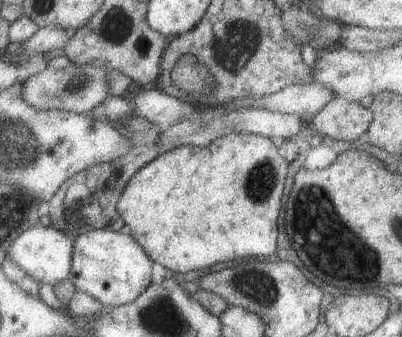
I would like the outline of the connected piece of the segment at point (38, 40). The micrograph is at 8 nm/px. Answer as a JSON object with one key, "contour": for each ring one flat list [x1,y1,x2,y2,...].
{"contour":[[44,27,22,46,27,55,46,54,52,50,60,53,67,44,70,44,76,31,62,27]]}

